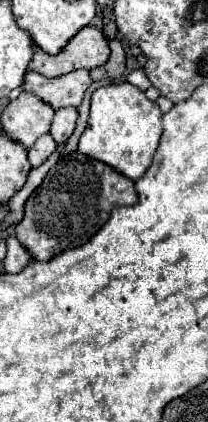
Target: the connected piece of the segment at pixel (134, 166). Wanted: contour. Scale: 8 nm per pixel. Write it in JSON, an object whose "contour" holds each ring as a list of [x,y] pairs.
{"contour":[[[129,82],[109,84],[93,92],[89,122],[79,138],[77,150],[109,164],[111,168],[125,174],[127,178],[137,180],[149,170],[153,162],[153,154],[159,146],[161,132],[163,132],[161,112],[155,102],[145,98],[143,90],[131,86]]]}

